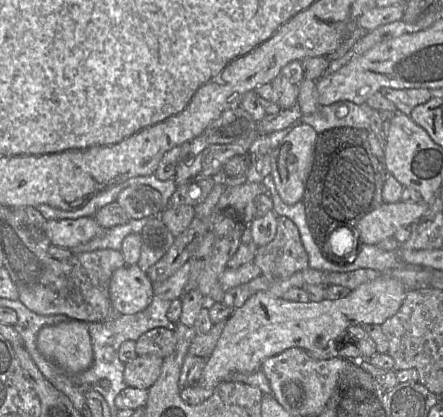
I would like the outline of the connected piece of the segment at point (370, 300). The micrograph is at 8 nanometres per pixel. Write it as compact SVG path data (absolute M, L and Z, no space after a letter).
M382 273L378 278L358 286L346 297L336 300L302 303L272 297L259 291L227 319L201 377L194 386L215 388L222 381L231 381L233 374L248 374L260 369L267 358L289 348L297 347L305 351L325 349L341 334L347 333L351 326L381 326L398 312L407 292L405 286L389 273Z

